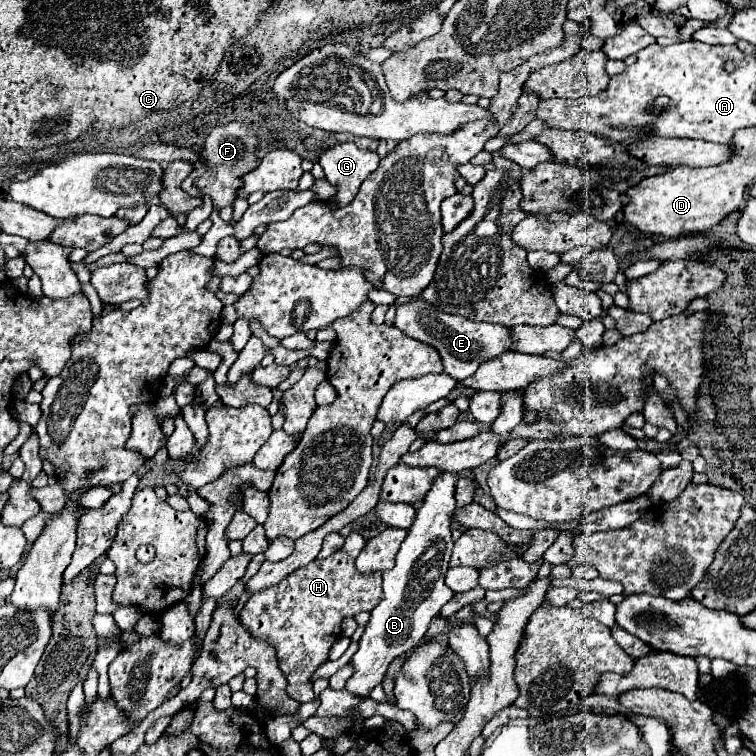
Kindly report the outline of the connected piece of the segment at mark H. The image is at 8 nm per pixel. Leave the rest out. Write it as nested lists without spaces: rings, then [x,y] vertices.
[[[351,533],[337,553],[327,559],[315,559],[287,575],[277,587],[251,595],[239,613],[241,625],[253,639],[267,641],[275,647],[281,669],[289,681],[287,691],[301,703],[315,699],[309,677],[327,661],[331,645],[341,637],[341,621],[347,615],[371,611],[383,599],[381,575],[361,575],[355,569],[355,559],[363,545],[365,539],[359,533]]]

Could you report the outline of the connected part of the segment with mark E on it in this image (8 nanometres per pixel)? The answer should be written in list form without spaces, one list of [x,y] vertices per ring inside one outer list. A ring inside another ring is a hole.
[[[423,299],[415,301],[415,303],[407,303],[397,307],[397,317],[395,317],[395,325],[409,337],[429,343],[433,345],[437,351],[441,351],[441,359],[445,363],[445,371],[455,379],[455,381],[463,381],[467,377],[471,377],[479,365],[487,359],[499,357],[505,351],[513,349],[513,327],[505,327],[499,323],[481,323],[481,321],[469,321],[463,319],[459,315],[449,315],[449,313],[441,313],[437,311],[433,305],[425,303]]]

